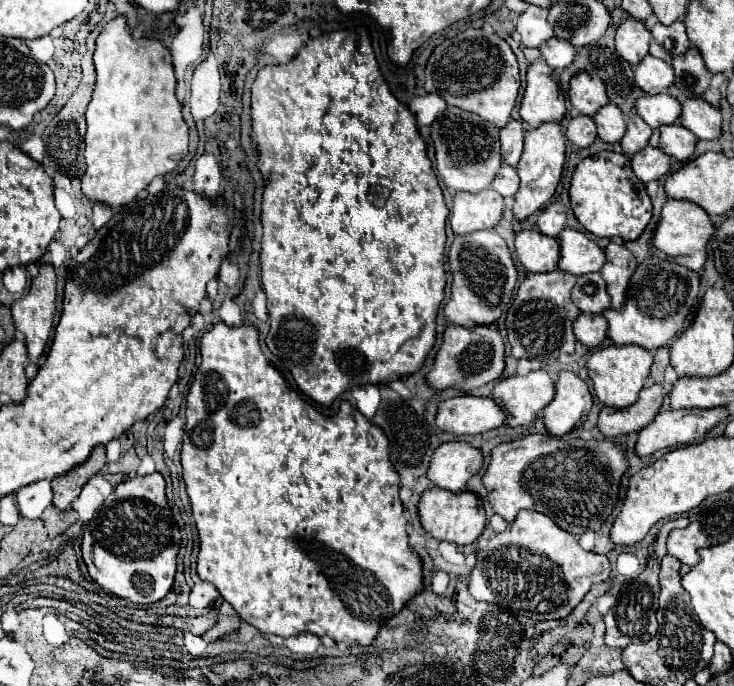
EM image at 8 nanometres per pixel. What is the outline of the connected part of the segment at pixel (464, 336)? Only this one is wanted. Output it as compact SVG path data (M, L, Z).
M447 326L443 334L443 344L435 354L431 372L427 374L427 384L435 390L455 388L461 392L471 392L479 386L485 386L491 380L497 380L505 368L505 346L503 338L495 326Z

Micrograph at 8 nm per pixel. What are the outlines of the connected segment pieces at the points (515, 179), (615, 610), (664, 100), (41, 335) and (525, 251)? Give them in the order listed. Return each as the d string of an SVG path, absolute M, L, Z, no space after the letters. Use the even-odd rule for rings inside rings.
M503 164L499 168L499 172L495 174L493 182L491 182L491 188L497 190L501 196L513 196L519 188L519 176L517 176L517 170Z
M677 516L675 520L669 520L661 526L659 534L657 534L657 542L655 542L655 554L651 556L647 568L643 570L643 574L639 574L635 580L627 582L621 592L619 592L619 600L617 604L605 614L605 644L613 646L613 648L625 648L627 644L641 644L647 642L649 638L653 638L653 634L657 634L657 610L659 610L659 566L661 566L661 558L667 554L665 550L665 540L669 536L669 532L677 526L687 526L691 520L687 516Z
M669 94L641 96L635 110L651 128L659 128L663 124L673 124L679 118L681 104L675 98L669 98Z
M41 264L29 292L11 306L17 330L25 336L29 360L35 362L49 340L55 316L55 272L51 264Z
M521 230L515 236L517 262L527 272L551 272L557 268L559 244L555 238L545 238L537 230Z

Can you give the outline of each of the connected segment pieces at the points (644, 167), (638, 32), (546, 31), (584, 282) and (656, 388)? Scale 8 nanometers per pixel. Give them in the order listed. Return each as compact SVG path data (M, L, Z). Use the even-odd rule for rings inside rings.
M645 146L641 152L637 152L631 158L631 166L633 166L635 176L641 182L651 182L651 180L659 180L661 176L669 172L671 158L661 148Z
M627 18L617 28L615 48L629 64L639 64L649 54L649 40L651 32L645 28L645 24L641 24L641 20Z
M529 6L519 16L515 30L521 36L521 44L527 48L537 48L549 38L553 38L553 28L547 22L547 10L539 6Z
M599 272L577 276L577 284L571 290L571 298L585 314L599 314L609 308L609 294L605 290L605 280Z
M649 384L649 388L643 388L639 392L637 402L633 402L631 406L627 406L627 408L605 406L599 414L597 428L605 438L639 432L653 420L653 416L657 414L657 408L663 404L663 398L665 398L663 386Z

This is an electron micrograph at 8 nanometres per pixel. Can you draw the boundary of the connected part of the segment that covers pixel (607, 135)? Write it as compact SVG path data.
M605 104L595 116L593 116L595 124L597 124L597 134L603 142L619 142L625 134L625 120L623 120L623 112L615 106L615 104Z

